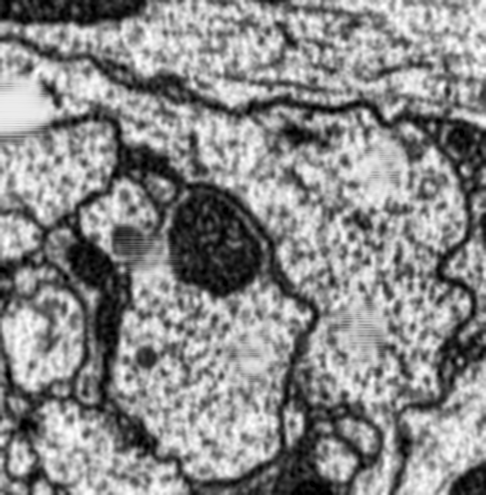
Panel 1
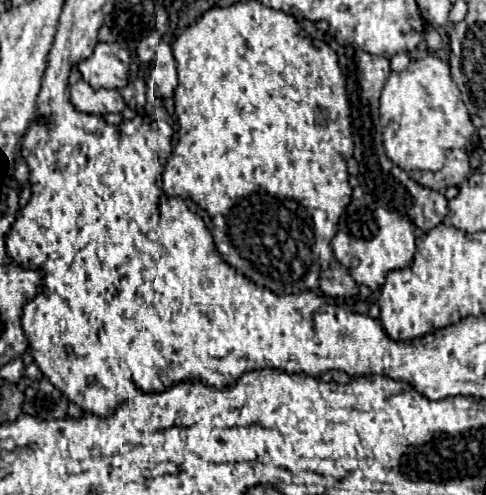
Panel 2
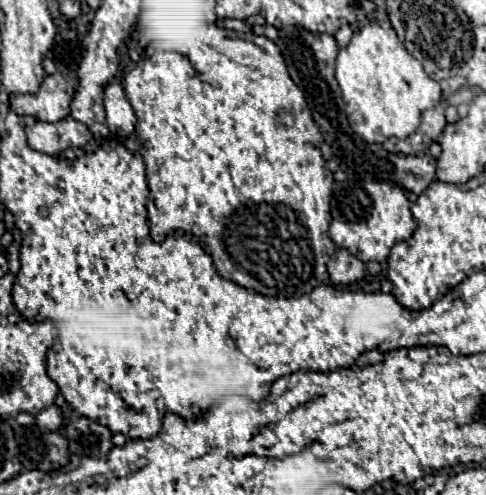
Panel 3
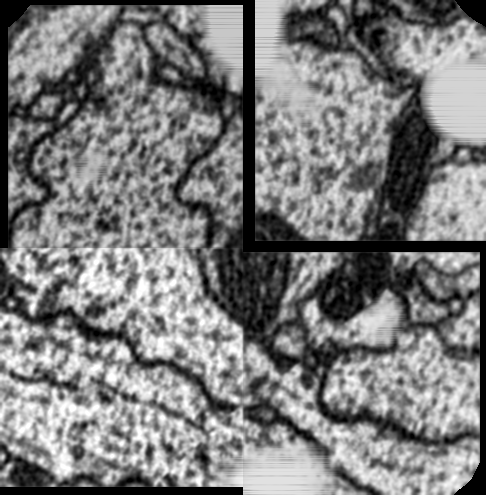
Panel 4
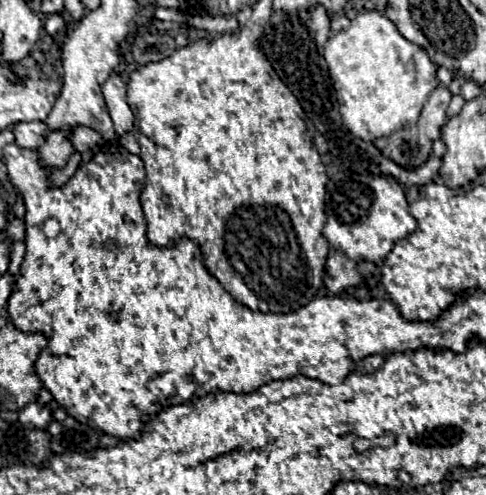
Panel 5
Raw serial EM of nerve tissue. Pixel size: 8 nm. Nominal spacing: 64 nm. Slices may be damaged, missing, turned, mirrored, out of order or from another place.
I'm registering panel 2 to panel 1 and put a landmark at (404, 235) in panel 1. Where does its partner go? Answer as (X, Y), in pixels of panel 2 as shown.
(86, 299)

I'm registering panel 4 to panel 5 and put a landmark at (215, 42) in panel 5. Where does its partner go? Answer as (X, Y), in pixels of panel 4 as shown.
(365, 74)

